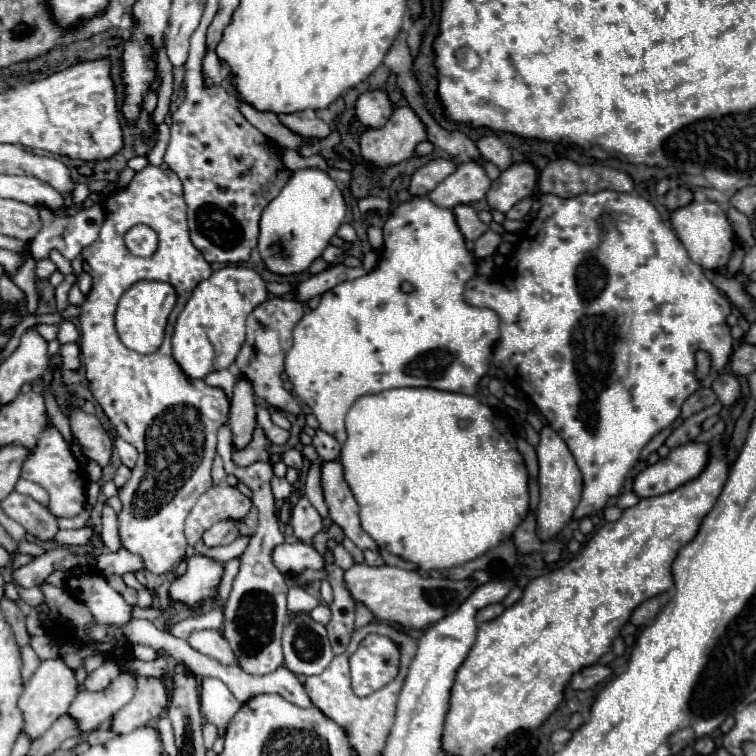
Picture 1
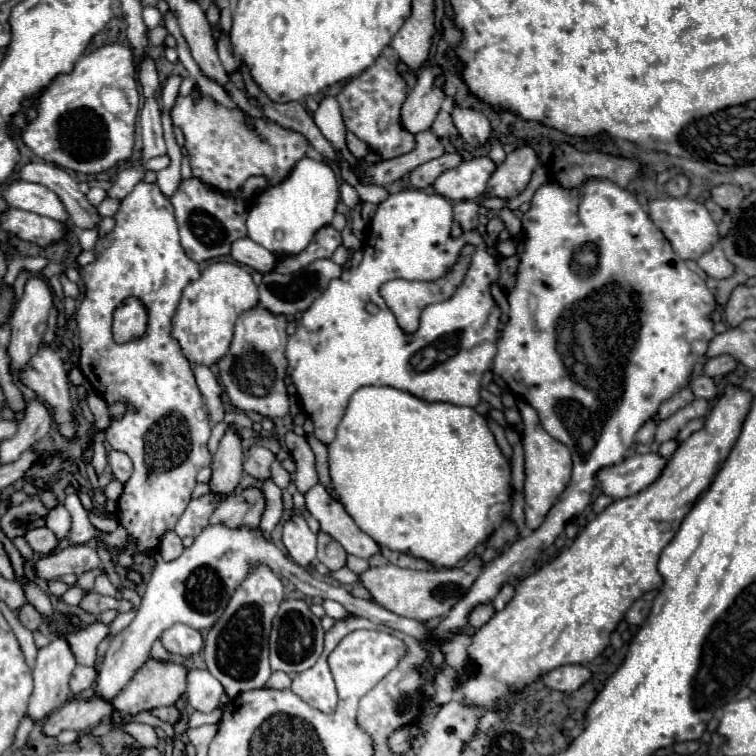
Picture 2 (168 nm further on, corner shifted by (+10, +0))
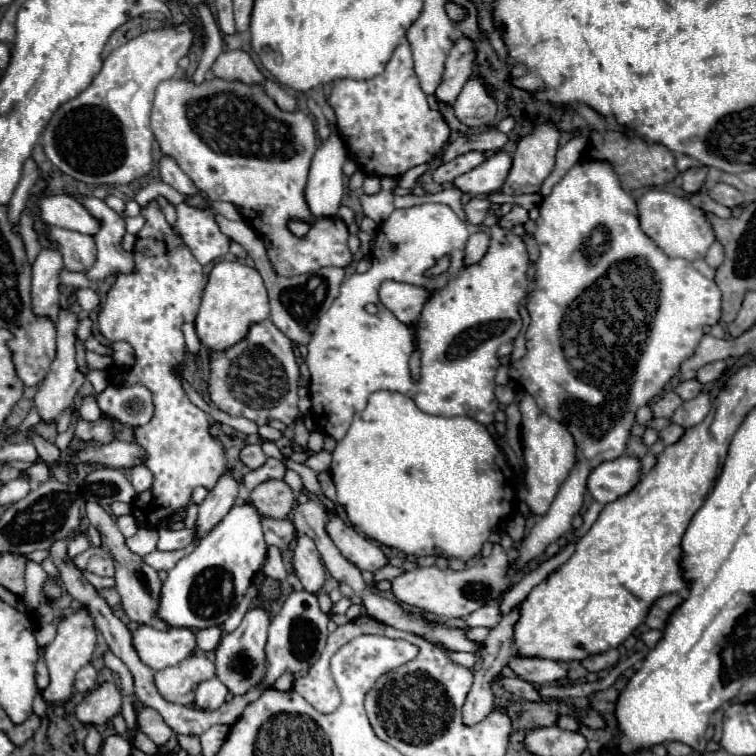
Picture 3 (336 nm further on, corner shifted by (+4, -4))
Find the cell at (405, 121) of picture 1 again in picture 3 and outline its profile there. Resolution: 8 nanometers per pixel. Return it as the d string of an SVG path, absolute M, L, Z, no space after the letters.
M461 36L455 42L455 46L449 52L449 58L445 62L443 82L439 84L439 88L435 92L439 102L453 102L457 98L457 94L463 88L463 84L471 76L471 68L473 68L475 56L477 56L475 42L465 38L465 36Z

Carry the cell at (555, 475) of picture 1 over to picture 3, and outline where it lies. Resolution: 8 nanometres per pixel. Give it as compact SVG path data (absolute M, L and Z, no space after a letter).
M521 392L517 396L517 406L523 414L521 444L523 444L523 458L527 466L523 476L523 486L519 490L519 498L531 508L531 512L543 516L547 508L551 506L559 486L565 482L571 468L575 466L575 440L563 424L559 424L557 420L551 420L545 412L541 412L535 400L527 392Z

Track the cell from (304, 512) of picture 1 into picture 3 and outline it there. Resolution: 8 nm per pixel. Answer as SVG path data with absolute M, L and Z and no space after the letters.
M299 534L293 546L293 568L303 588L311 594L317 594L325 584L325 568L321 556L315 548L315 542L309 536Z

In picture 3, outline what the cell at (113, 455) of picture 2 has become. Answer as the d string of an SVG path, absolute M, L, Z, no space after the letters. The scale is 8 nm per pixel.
M137 466L137 468L131 468L131 484L133 488L139 492L147 492L147 488L151 488L153 484L153 476L151 476L151 470L147 466Z

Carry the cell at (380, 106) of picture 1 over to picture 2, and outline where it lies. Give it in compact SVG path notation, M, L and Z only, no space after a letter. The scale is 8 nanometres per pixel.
M379 56L369 70L345 84L345 88L337 96L337 102L341 106L347 130L351 130L357 138L367 142L381 158L395 158L415 148L415 136L403 130L399 124L399 108L405 96L407 84L399 76L395 62L389 62L383 56Z

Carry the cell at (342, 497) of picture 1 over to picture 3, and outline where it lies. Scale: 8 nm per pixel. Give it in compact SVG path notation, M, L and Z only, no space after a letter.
M329 514L327 532L335 542L335 546L341 550L341 554L359 570L369 570L375 574L389 562L389 558L379 546L371 546L367 538L351 530L337 514Z

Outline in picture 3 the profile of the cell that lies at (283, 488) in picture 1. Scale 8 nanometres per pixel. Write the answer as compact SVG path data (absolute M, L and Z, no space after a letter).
M253 444L253 446L245 446L245 448L241 450L239 458L241 458L241 462L243 462L247 468L251 468L251 470L263 466L265 460L267 460L267 456L265 456L263 450L261 450L261 446L257 446L257 444Z

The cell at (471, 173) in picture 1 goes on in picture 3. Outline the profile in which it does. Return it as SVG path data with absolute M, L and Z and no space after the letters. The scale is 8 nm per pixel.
M501 150L491 154L483 164L473 168L471 172L465 172L459 178L455 178L453 184L469 196L487 196L491 192L501 190L509 170L511 170L511 154Z

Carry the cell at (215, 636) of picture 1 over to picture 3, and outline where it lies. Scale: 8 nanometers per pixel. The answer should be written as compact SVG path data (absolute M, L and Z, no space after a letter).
M139 626L133 630L133 648L153 670L163 670L175 666L197 650L195 634L187 628L171 628L169 632L159 632L151 626Z

